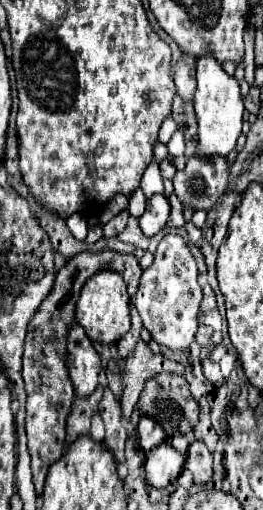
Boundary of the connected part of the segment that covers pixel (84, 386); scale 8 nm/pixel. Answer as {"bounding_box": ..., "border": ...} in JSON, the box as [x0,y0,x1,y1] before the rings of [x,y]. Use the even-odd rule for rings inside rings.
{"bounding_box":[69,326,101,398],"border":[[[73,326],[69,332],[69,376],[75,386],[75,394],[79,398],[87,398],[95,392],[99,386],[99,372],[101,372],[101,360],[95,352],[89,338],[85,338],[85,332],[81,326]]]}

